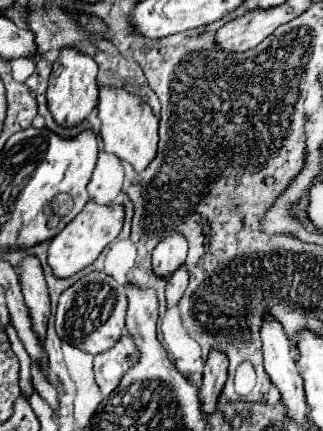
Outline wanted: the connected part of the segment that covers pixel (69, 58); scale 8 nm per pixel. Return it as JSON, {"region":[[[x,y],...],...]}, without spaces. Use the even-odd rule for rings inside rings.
{"region":[[[61,49],[59,57],[53,63],[49,87],[47,87],[47,107],[53,115],[53,119],[61,127],[77,127],[81,125],[91,111],[97,107],[97,63],[75,49]]]}

